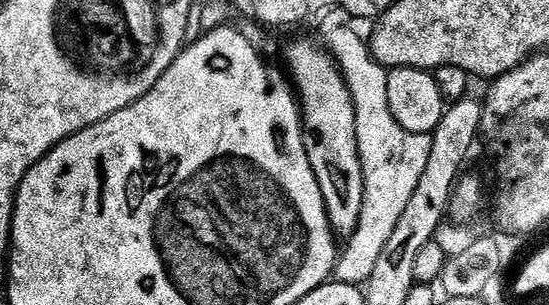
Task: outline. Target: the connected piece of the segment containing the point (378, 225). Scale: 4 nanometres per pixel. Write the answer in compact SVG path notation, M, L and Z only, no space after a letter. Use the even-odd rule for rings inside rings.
M336 27L329 31L324 38L328 51L336 59L336 63L344 76L344 81L351 92L352 102L355 105L355 133L358 139L359 158L362 159L363 169L363 205L359 216L358 227L347 238L348 245L341 252L336 266L333 269L333 280L344 285L361 286L367 284L371 277L384 247L394 235L394 228L398 227L398 221L402 217L406 207L410 203L410 197L414 195L414 189L418 187L418 181L422 179L422 171L426 171L426 159L430 159L432 147L431 136L427 133L411 133L393 117L387 98L387 84L389 83L389 70L377 63L372 57L371 46L352 29L348 27Z

